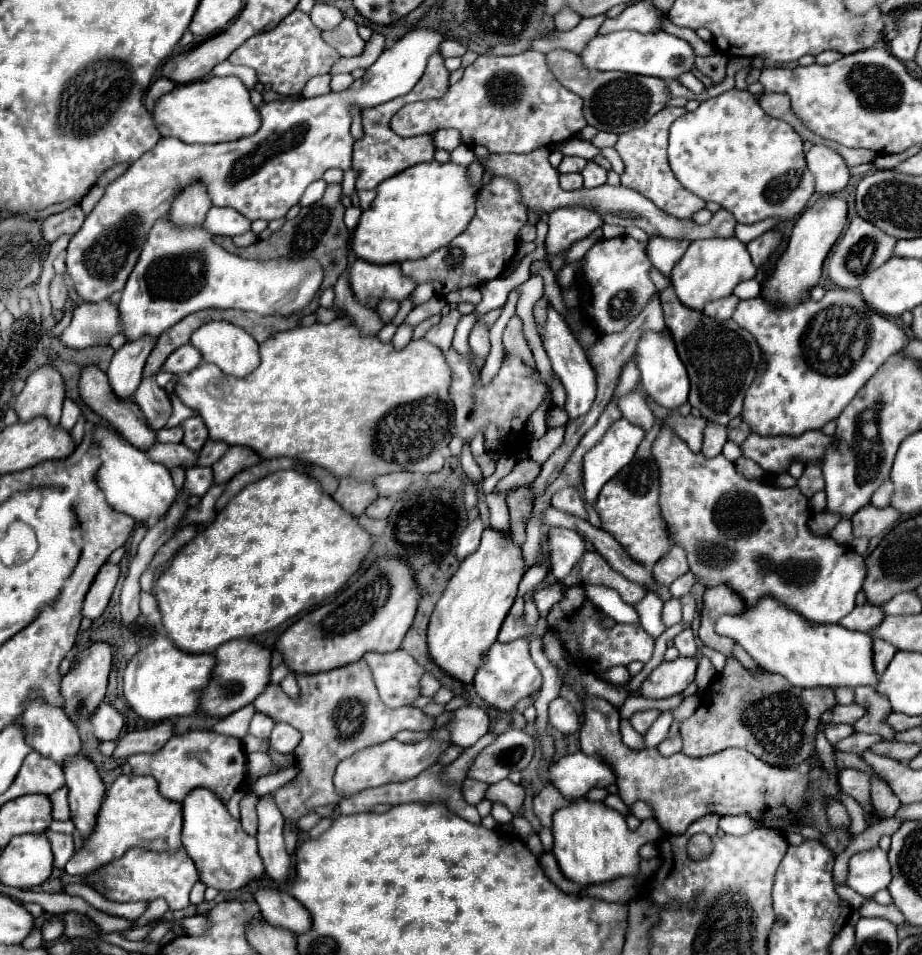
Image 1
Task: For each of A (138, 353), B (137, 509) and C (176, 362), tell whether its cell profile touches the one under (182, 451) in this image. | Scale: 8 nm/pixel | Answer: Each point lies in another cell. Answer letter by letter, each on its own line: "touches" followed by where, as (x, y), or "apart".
A: apart
B: touches (157, 462)
C: apart

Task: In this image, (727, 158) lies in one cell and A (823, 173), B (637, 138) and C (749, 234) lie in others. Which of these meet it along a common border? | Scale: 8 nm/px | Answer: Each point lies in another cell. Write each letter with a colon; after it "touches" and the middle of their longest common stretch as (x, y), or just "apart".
A: touches (810, 172)
B: touches (670, 165)
C: touches (761, 220)

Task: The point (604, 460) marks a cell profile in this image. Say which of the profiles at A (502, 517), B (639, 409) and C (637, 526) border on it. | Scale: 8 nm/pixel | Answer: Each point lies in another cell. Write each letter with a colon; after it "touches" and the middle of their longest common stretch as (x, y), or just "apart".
A: apart
B: touches (634, 424)
C: touches (621, 470)

